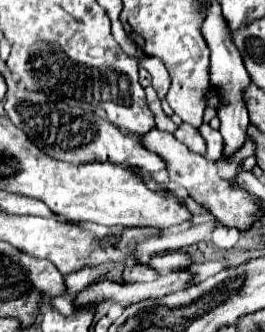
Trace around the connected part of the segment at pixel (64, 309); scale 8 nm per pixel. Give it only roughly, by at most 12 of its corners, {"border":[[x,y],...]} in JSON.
{"border":[[57,297],[51,301],[61,315],[75,311],[73,297]]}

